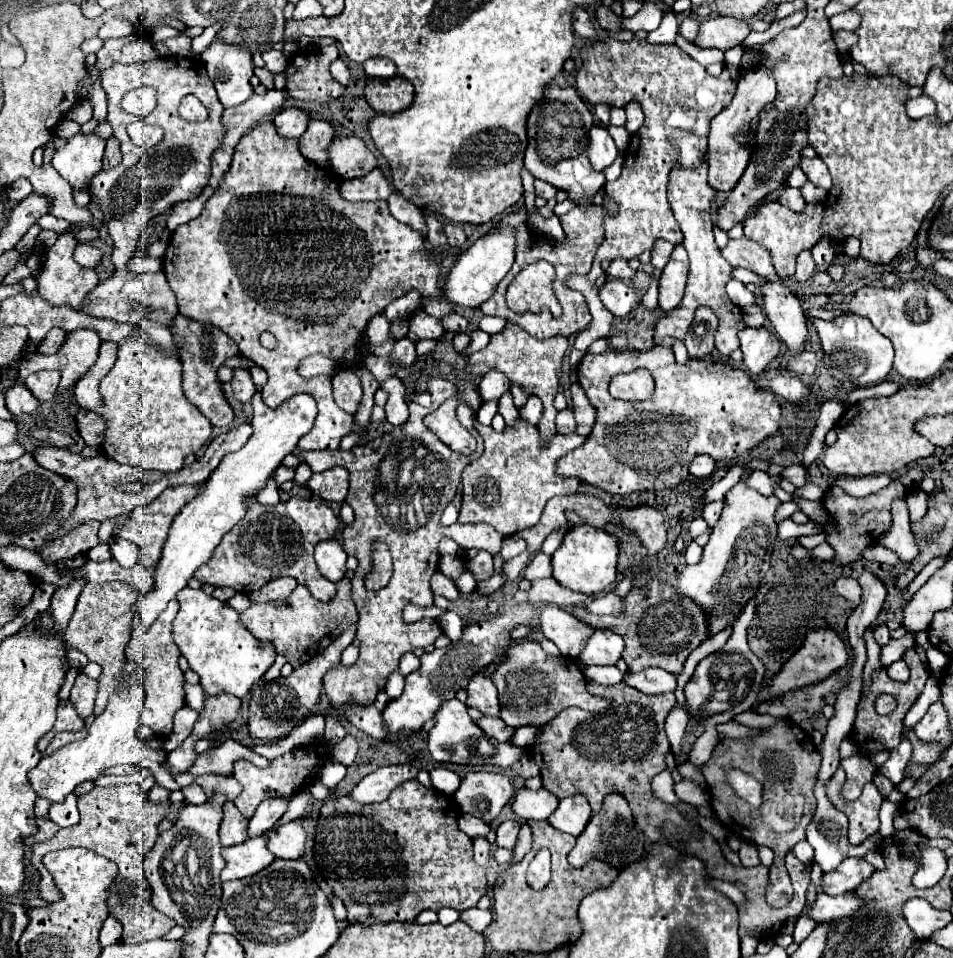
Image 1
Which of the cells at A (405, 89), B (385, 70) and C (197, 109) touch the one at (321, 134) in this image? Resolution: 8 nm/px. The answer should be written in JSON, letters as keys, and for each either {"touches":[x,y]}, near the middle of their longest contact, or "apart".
{"A":"apart","B":"apart","C":"apart"}

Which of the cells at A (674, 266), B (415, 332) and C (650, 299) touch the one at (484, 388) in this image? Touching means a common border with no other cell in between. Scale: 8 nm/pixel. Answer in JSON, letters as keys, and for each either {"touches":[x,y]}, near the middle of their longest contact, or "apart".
{"A":"apart","B":"apart","C":"apart"}

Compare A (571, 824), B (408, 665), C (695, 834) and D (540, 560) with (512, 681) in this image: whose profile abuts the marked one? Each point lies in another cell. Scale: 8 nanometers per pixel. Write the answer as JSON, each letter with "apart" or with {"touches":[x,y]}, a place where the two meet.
{"A":"apart","B":"apart","C":{"touches":[582,707]},"D":"apart"}

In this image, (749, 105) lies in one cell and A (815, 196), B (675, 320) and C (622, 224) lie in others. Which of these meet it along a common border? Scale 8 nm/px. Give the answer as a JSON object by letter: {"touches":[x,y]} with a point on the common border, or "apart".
{"A":"apart","B":{"touches":[707,179]},"C":{"touches":[717,114]}}

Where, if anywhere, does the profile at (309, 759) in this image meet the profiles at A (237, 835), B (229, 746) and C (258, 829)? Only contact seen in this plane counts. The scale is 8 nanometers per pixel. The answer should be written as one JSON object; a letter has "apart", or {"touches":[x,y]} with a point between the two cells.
{"A":{"touches":[239,811]},"B":{"touches":[250,763]},"C":{"touches":[267,799]}}

